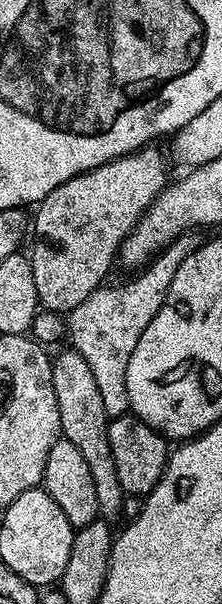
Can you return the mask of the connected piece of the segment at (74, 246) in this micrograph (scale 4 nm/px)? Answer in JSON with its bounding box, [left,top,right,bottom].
[30,145,169,313]

